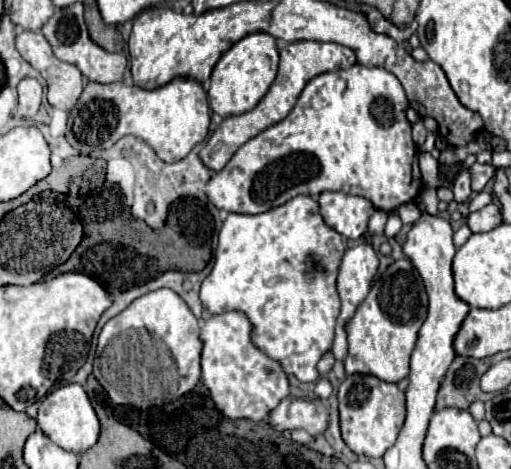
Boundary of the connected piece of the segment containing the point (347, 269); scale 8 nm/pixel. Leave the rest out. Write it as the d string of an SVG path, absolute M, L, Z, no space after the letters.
M369 243L349 247L341 260L341 269L337 277L337 291L341 297L341 315L335 327L333 355L343 359L347 355L347 333L345 325L353 317L359 303L367 297L371 281L379 269L379 257Z

